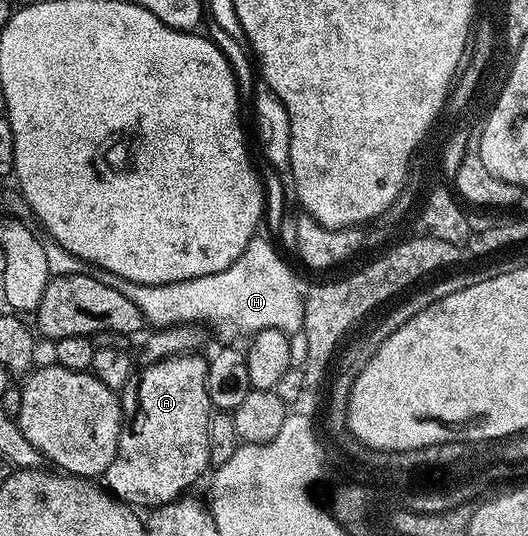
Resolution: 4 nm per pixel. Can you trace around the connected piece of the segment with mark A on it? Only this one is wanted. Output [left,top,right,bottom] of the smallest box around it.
[102,355,214,510]

